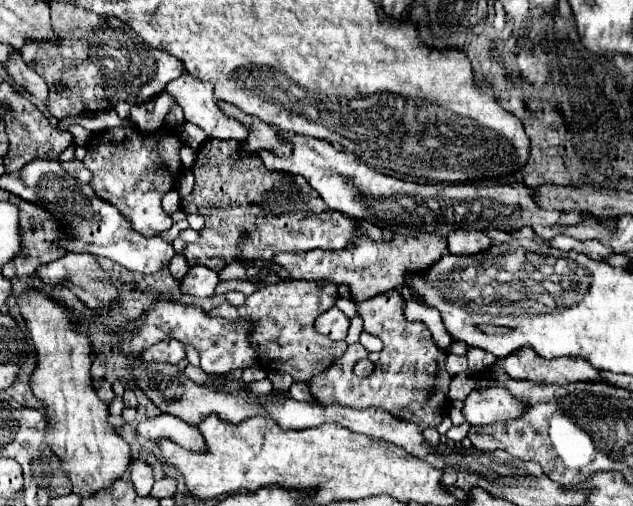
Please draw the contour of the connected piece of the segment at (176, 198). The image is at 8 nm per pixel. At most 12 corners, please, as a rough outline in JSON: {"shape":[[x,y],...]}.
{"shape":[[176,189],[164,195],[162,207],[168,215],[181,209]]}

